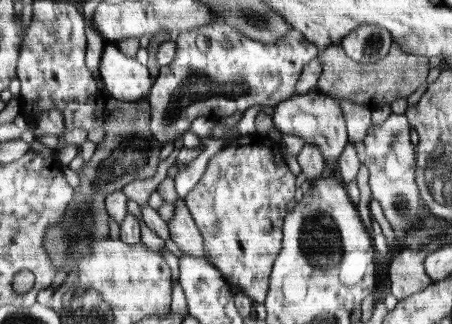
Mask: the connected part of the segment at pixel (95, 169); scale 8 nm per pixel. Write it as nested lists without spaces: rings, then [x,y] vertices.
[[[108,97],[107,103],[105,104],[106,111],[106,121],[104,122],[104,139],[101,142],[98,142],[98,147],[96,147],[96,151],[94,151],[94,155],[90,157],[89,161],[86,161],[83,164],[83,172],[84,177],[80,177],[80,185],[76,187],[77,193],[73,196],[73,203],[69,206],[69,209],[62,215],[62,219],[58,221],[58,223],[54,223],[54,225],[50,225],[48,229],[46,229],[44,244],[46,248],[46,253],[49,255],[49,258],[52,259],[53,266],[60,272],[62,268],[66,270],[66,272],[72,272],[74,270],[74,266],[79,262],[79,259],[84,259],[87,255],[91,254],[90,245],[94,242],[109,240],[109,214],[106,211],[105,201],[108,194],[112,194],[112,192],[120,191],[122,186],[126,186],[126,184],[130,184],[130,182],[134,182],[134,180],[138,180],[139,178],[152,177],[154,173],[156,173],[157,168],[159,167],[160,160],[158,159],[160,156],[160,152],[162,150],[162,146],[156,142],[156,138],[152,136],[152,132],[150,132],[150,117],[151,114],[151,106],[148,101],[140,102],[124,102],[122,100],[118,100],[114,97]]]

